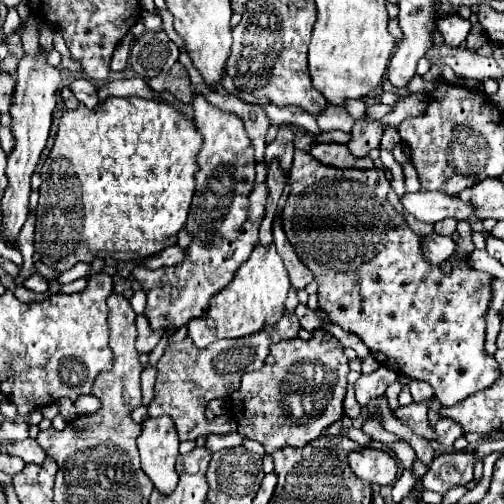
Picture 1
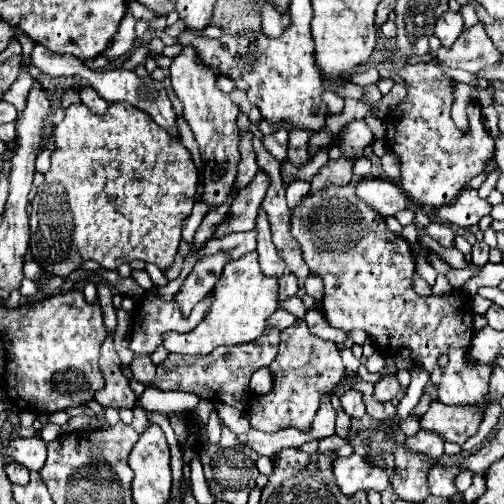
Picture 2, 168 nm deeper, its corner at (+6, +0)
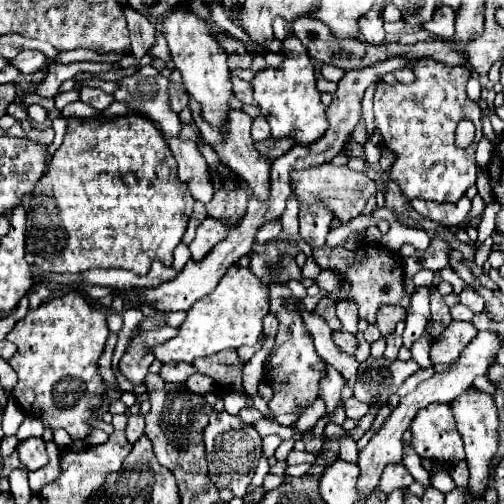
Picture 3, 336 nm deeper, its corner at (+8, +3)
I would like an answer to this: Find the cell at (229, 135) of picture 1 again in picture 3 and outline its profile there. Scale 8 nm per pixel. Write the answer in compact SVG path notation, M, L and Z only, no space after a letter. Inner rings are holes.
M174 10L170 16L166 16L162 24L162 32L168 40L172 60L182 74L184 88L188 90L190 98L194 98L200 104L200 114L204 122L208 122L214 128L220 128L224 136L224 128L228 124L228 112L230 112L230 98L234 96L234 92L226 66L226 52L216 42L214 34L206 24L208 24L206 20L198 18L190 10Z

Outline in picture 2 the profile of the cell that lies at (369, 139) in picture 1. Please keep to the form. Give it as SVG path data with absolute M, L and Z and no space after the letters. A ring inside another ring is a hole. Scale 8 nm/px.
M340 157L338 161L328 161L320 169L320 173L312 179L312 189L310 189L312 195L326 191L330 185L334 185L334 187L348 185L352 181L352 165L354 165L354 161L344 159L344 157Z

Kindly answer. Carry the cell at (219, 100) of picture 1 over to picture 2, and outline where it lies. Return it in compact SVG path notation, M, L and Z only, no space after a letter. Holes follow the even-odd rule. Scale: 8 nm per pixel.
M246 133L242 137L242 143L240 143L240 163L238 163L238 173L236 173L236 181L234 181L234 187L230 193L236 193L238 189L246 187L258 173L258 167L256 167L256 159L254 159L254 149L250 147L250 133Z

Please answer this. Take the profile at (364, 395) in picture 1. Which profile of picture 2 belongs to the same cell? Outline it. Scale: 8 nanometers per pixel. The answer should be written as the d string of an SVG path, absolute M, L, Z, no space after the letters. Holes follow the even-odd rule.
M346 391L340 397L340 405L342 405L342 411L350 417L362 417L366 413L366 407L362 403L362 395L358 391Z

